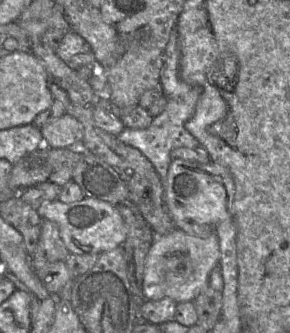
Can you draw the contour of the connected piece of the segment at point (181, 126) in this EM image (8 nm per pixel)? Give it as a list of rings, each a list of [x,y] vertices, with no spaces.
[[[177,31],[171,32],[169,42],[163,50],[163,66],[160,71],[160,84],[163,96],[166,98],[165,109],[153,118],[152,123],[145,129],[125,128],[116,138],[131,147],[138,149],[154,166],[163,185],[167,180],[167,172],[172,161],[171,152],[180,147],[195,148],[199,141],[186,129],[186,122],[193,116],[196,103],[200,96],[200,88],[186,83],[180,77],[181,51]]]

